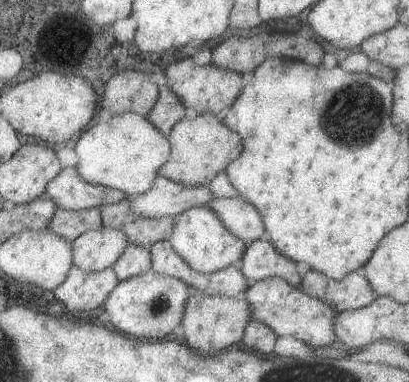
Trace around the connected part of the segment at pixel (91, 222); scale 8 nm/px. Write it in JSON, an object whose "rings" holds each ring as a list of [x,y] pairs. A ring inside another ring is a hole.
{"rings":[[[94,207],[83,211],[58,208],[51,224],[51,231],[74,242],[86,231],[98,230],[104,226],[102,208]]]}

